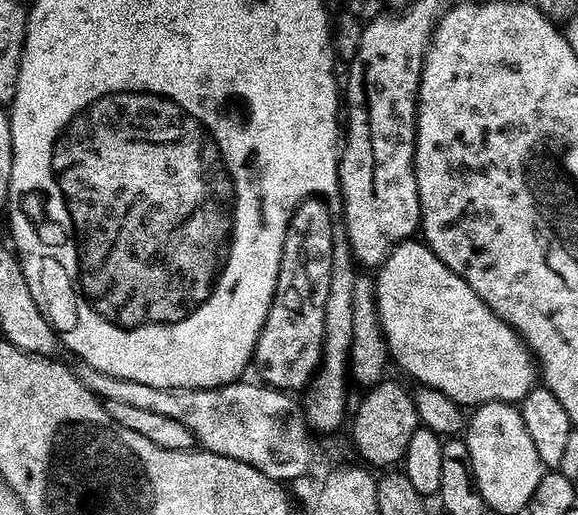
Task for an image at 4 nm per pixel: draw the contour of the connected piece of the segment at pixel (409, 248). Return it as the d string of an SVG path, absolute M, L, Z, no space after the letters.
M420 239L401 241L388 252L388 257L375 270L376 306L384 338L393 362L396 361L413 377L413 382L429 385L442 395L450 395L462 407L484 405L487 401L518 403L534 388L538 369L528 346L434 251Z

